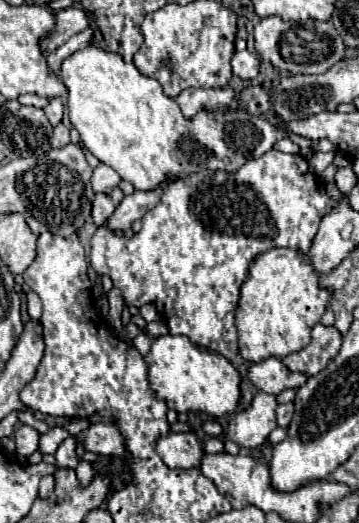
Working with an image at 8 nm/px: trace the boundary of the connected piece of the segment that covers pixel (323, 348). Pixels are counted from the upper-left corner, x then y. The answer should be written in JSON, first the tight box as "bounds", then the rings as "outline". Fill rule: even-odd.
{"bounds":[282,324,342,376],"outline":[[[316,324],[312,330],[312,342],[300,352],[288,354],[286,358],[282,358],[282,362],[292,372],[314,376],[320,370],[324,370],[324,366],[328,366],[328,356],[332,360],[338,354],[340,344],[342,344],[342,334],[334,326]]]}

